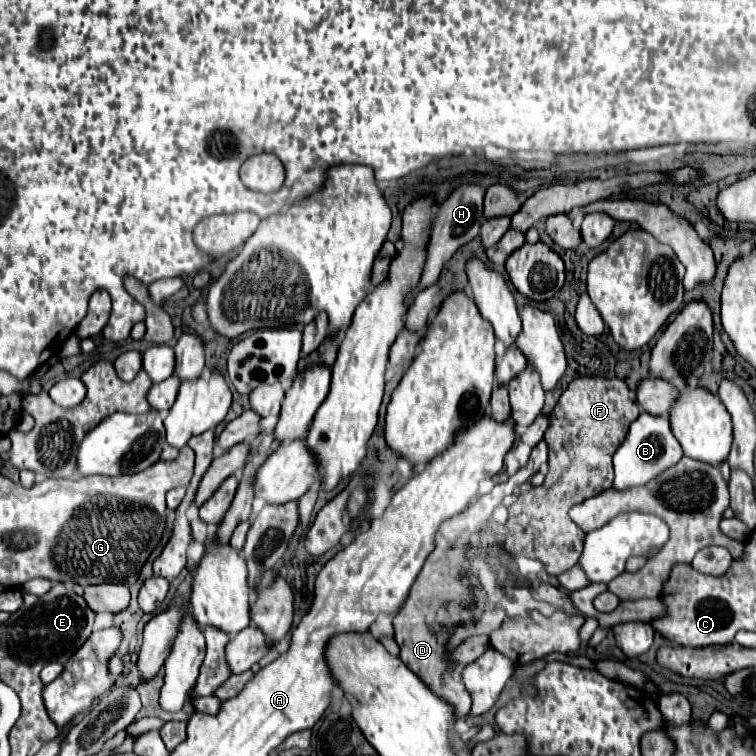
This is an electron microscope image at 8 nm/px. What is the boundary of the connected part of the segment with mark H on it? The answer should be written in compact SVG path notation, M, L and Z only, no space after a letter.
M460 184L440 204L438 216L434 220L434 228L432 228L432 234L430 234L430 242L428 242L428 258L426 258L426 266L424 266L424 272L422 272L422 280L420 280L420 286L414 290L414 294L418 294L426 286L432 286L438 280L442 266L452 258L452 254L462 244L466 244L468 240L474 240L480 234L480 226L482 226L482 218L484 218L482 216L484 192L486 192L484 186L478 186L478 184Z

